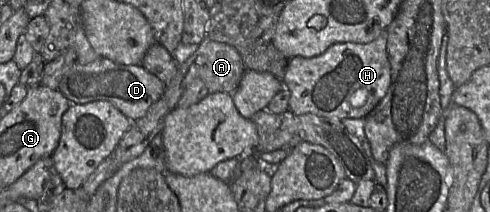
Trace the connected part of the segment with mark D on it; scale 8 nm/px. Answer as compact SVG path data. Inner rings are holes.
M105 57L86 65L74 64L59 84L59 91L72 103L108 101L131 121L145 116L149 108L162 97L165 88L166 84L142 65L119 64Z

